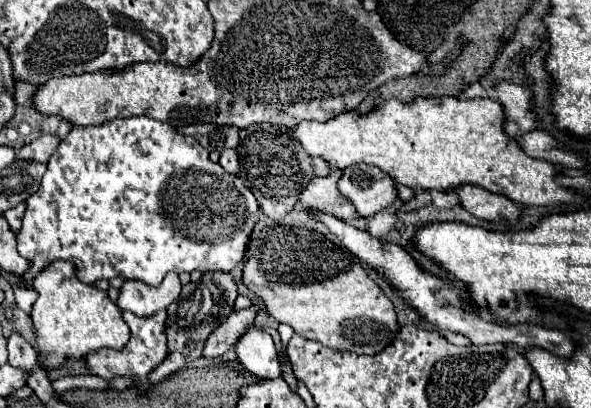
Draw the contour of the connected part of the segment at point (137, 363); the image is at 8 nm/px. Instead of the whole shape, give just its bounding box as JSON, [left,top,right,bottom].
[85,310,167,388]

